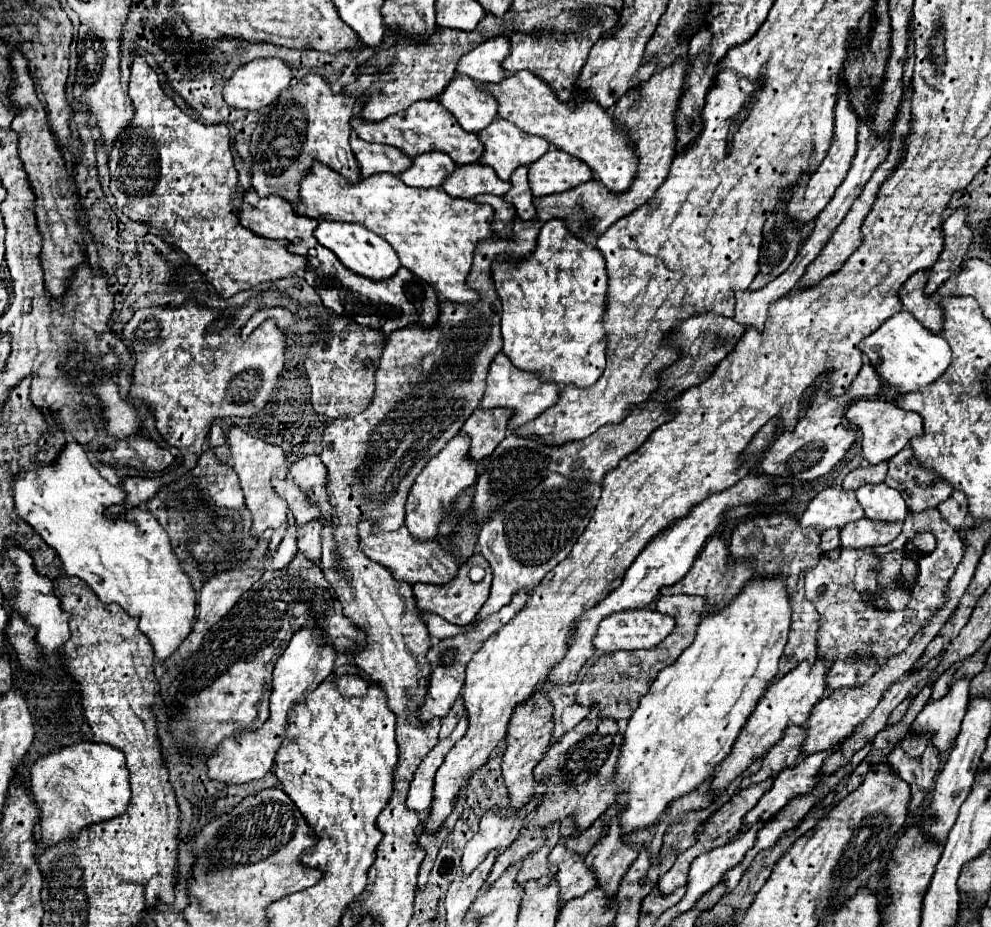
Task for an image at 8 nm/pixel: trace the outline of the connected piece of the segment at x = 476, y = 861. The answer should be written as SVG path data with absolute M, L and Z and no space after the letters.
M488 811L480 821L478 833L464 847L464 855L462 855L464 875L470 875L490 851L502 853L504 849L508 849L510 843L518 837L522 827L524 821L518 817L502 819L496 811Z

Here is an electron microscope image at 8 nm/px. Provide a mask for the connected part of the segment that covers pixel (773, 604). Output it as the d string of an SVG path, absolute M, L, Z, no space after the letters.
M776 577L754 579L744 585L740 595L734 597L724 609L704 617L696 629L696 637L690 647L668 667L664 667L650 691L640 699L640 705L632 713L620 745L620 757L616 761L614 785L618 791L618 803L622 811L620 831L632 833L638 829L652 829L670 803L688 795L698 785L714 775L716 765L730 753L738 733L748 721L748 715L756 707L756 701L764 695L764 689L772 683L778 671L778 659L786 645L790 629L790 603L782 581Z

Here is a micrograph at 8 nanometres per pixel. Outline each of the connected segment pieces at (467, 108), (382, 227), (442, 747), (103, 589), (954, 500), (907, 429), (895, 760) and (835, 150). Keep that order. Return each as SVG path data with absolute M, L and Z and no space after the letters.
M454 77L440 103L470 133L480 133L498 117L498 101L470 77Z
M316 163L308 171L308 175L300 181L300 203L294 205L294 209L296 213L308 215L318 221L358 223L366 227L368 231L378 233L382 239L386 239L394 247L394 251L400 257L400 263L406 269L410 269L416 277L432 285L444 301L450 301L450 303L478 303L480 301L480 293L468 287L468 273L472 267L476 245L494 235L492 225L490 225L494 219L494 209L490 205L482 205L470 199L450 197L442 187L434 187L434 189L408 187L404 181L400 181L396 175L390 175L390 173L372 175L368 179L362 179L350 185L342 175L338 175L330 167Z
M462 717L456 725L456 729L452 731L450 737L446 737L444 741L440 741L420 763L420 767L414 773L414 779L410 783L410 791L408 791L408 799L406 799L406 807L416 811L416 813L424 813L430 807L432 801L432 785L434 785L434 773L436 769L442 765L446 753L456 745L456 741L460 741L464 737L468 729L468 719Z
M68 441L52 465L42 465L32 471L16 473L12 477L10 487L14 493L14 505L18 515L26 523L30 523L52 549L56 549L62 559L64 571L86 581L100 601L118 603L130 617L140 619L140 631L152 641L156 665L170 657L192 629L196 617L196 597L188 575L180 567L180 561L170 547L166 531L152 517L152 513L142 509L130 509L124 517L108 519L104 515L104 509L122 503L122 499L126 499L126 493L120 487L110 485L98 473L98 469L90 463L84 447L76 441Z
M952 493L952 497L948 497L948 501L944 501L944 505L940 505L940 515L944 517L944 521L948 525L952 525L956 531L960 531L966 523L966 515L968 515L968 501L964 497L964 493Z
M860 399L850 405L846 417L862 431L862 457L876 465L888 461L898 451L902 451L912 437L918 437L922 431L922 417L914 411L904 411L894 401L878 401L878 399Z
M908 733L888 755L888 765L892 773L910 785L912 801L908 809L914 813L926 801L934 775L940 769L936 749L928 749L928 741L924 741L924 737L916 737L916 741L912 741L912 735Z
M842 79L842 87L840 87L840 97L836 103L836 127L834 127L834 137L828 149L828 155L822 159L822 163L818 165L818 169L812 173L804 195L802 197L794 197L790 201L790 213L796 217L796 221L810 221L816 217L816 213L820 213L820 209L824 209L824 205L828 203L828 197L832 197L832 193L836 191L836 185L840 185L840 181L844 181L844 173L848 173L848 165L852 163L852 157L856 153L856 137L858 137L858 115L856 109L850 103L848 97L848 87Z

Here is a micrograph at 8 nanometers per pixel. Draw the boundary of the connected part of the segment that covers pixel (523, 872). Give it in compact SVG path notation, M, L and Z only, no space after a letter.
M548 841L544 847L540 847L538 851L530 853L530 855L522 861L520 873L518 873L518 877L516 877L516 883L518 883L518 885L524 885L524 883L530 881L530 879L538 879L538 877L550 873L548 853L550 853L552 845L554 845L554 841L552 841L552 843Z

